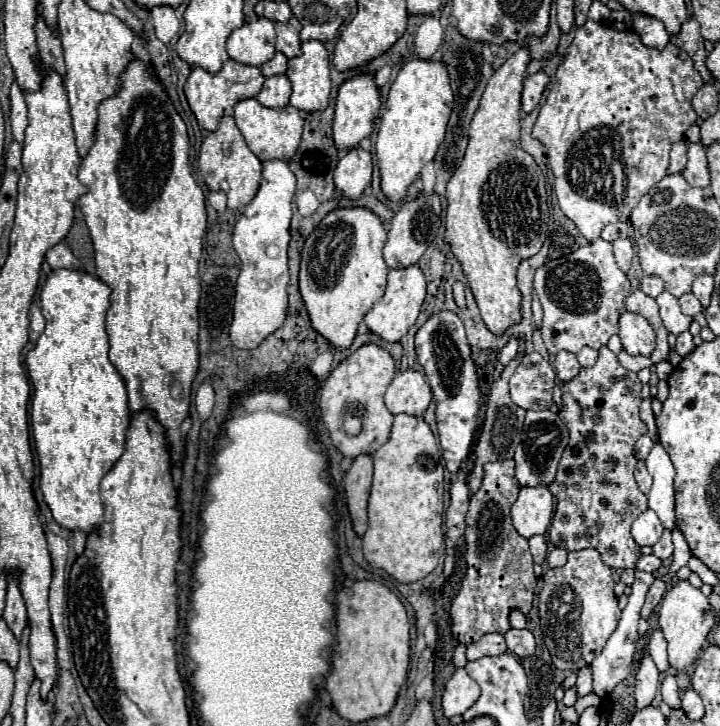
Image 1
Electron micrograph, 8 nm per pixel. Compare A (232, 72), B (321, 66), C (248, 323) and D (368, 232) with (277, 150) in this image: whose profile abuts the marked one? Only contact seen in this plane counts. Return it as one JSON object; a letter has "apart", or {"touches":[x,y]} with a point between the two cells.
{"A":{"touches":[239,100]},"B":{"touches":[296,108]},"C":{"touches":[276,159]},"D":"apart"}

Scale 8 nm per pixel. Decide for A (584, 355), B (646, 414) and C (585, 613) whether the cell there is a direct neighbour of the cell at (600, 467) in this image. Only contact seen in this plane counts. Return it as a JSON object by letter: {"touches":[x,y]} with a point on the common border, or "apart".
{"A":{"touches":[594,363]},"B":{"touches":[640,417]},"C":{"touches":[599,553]}}

